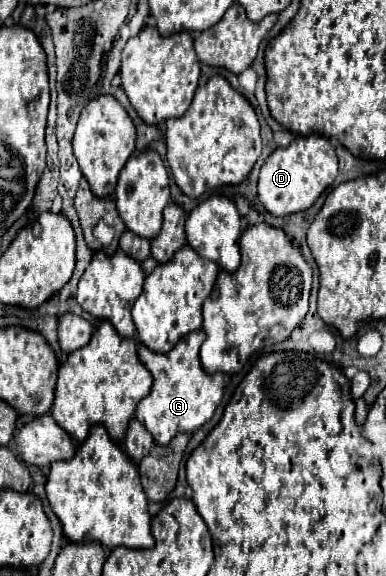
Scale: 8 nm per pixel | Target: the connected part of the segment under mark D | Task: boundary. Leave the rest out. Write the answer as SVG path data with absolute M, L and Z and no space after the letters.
M296 136L290 146L276 148L260 168L258 198L274 216L288 216L308 210L318 196L334 182L338 174L338 158L326 136Z

